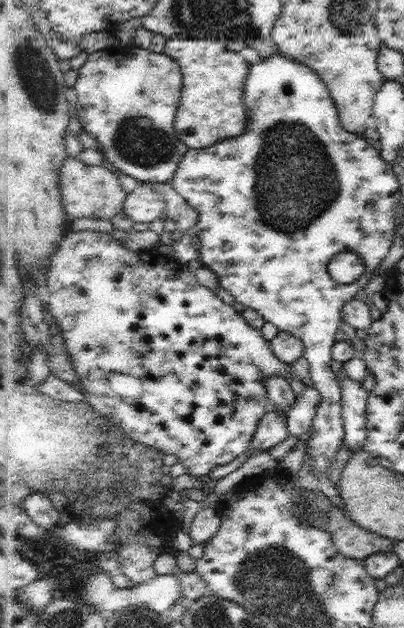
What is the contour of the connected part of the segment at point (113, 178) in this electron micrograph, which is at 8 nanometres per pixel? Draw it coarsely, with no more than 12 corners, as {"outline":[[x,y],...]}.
{"outline":[[75,157],[62,168],[69,218],[111,221],[130,198],[118,173]]}

